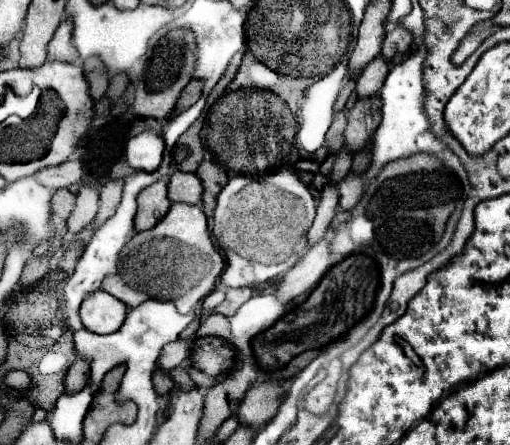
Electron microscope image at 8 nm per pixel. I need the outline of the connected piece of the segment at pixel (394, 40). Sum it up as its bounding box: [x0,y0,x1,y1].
[381,26,411,62]

